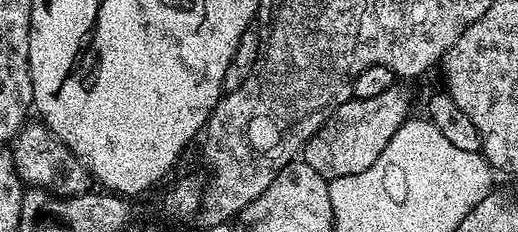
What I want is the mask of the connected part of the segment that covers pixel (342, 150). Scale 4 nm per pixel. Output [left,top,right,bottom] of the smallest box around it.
[303,85,408,181]

